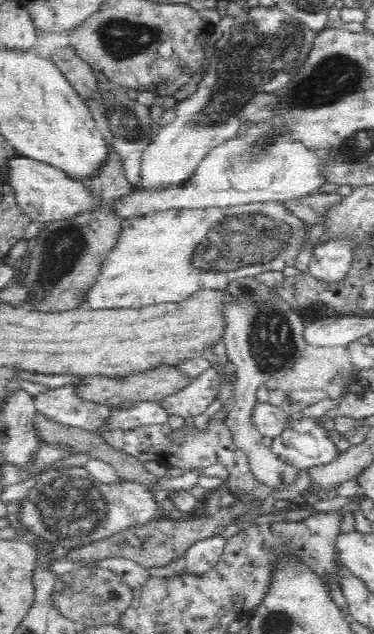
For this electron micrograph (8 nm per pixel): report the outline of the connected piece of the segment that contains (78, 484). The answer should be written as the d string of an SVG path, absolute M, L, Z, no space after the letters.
M83 467L65 468L62 470L41 470L36 484L28 492L29 502L22 504L21 522L51 544L63 547L87 546L91 542L101 540L121 532L131 526L141 526L153 520L157 503L153 501L153 492L147 490L139 482L124 481L118 485L106 485L93 478Z

